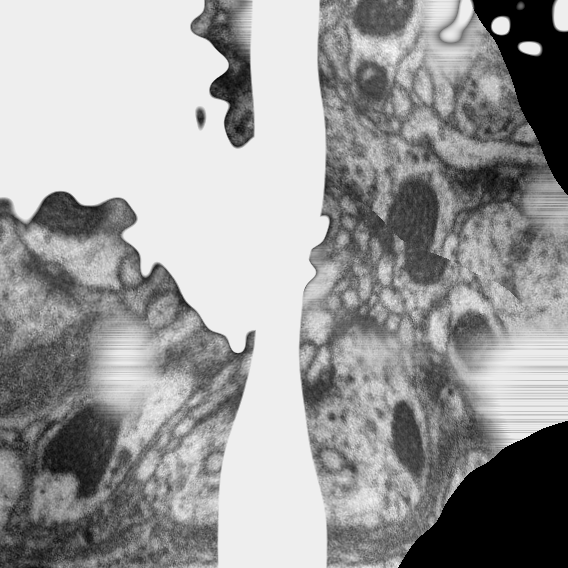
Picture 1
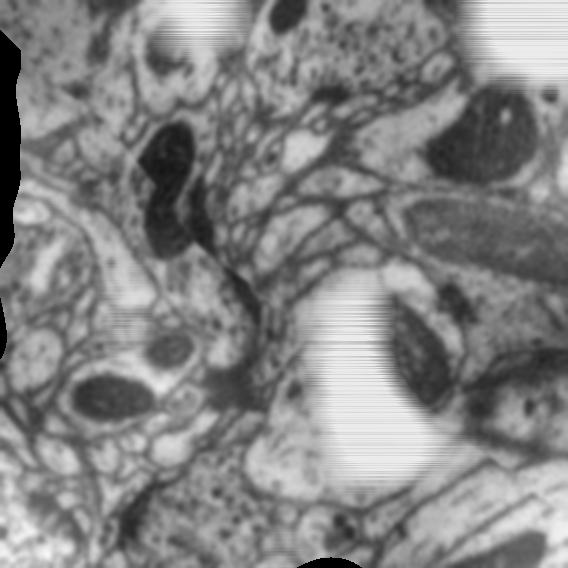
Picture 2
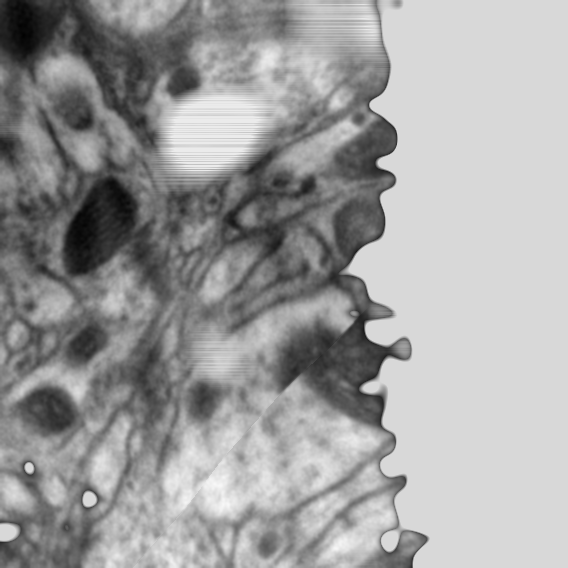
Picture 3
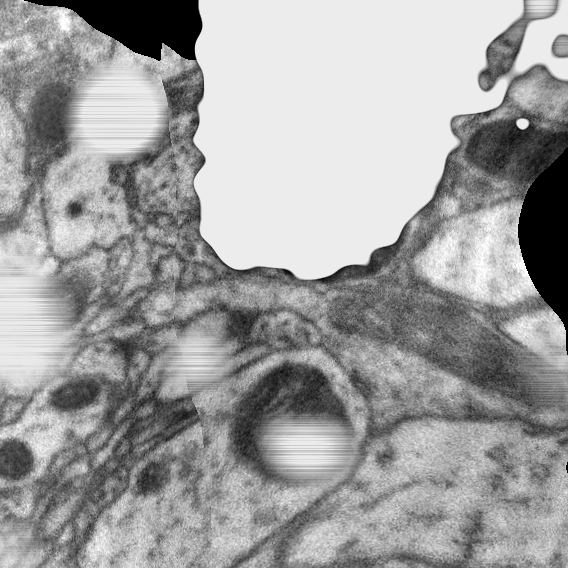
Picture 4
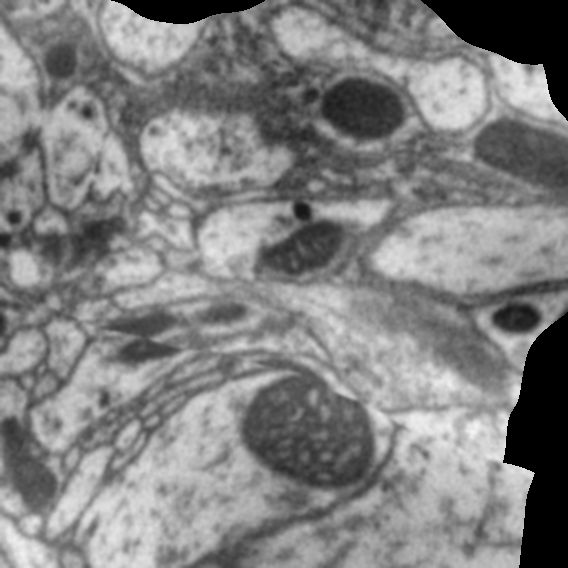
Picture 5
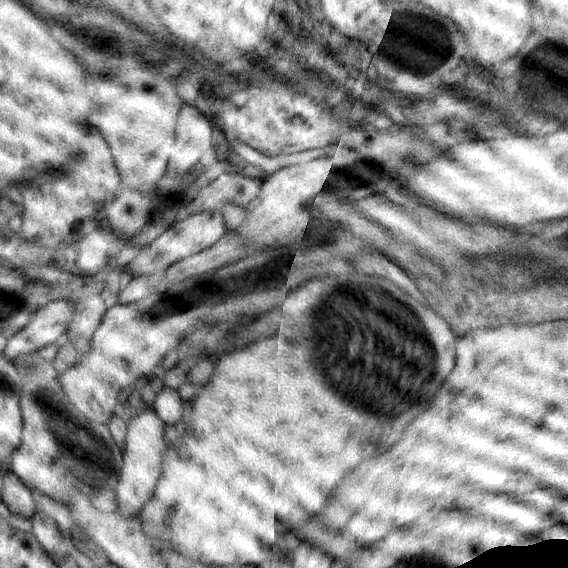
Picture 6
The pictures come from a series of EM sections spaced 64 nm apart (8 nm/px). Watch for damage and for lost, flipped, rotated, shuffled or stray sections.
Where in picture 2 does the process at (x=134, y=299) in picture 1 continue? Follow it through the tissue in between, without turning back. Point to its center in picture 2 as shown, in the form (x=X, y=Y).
(x=337, y=233)

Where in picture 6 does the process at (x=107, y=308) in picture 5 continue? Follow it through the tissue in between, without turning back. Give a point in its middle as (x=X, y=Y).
(x=138, y=288)

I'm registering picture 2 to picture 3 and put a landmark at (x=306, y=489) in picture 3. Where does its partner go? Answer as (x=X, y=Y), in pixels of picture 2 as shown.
(x=371, y=493)

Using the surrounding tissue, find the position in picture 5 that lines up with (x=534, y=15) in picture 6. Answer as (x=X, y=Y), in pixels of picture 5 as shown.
(x=488, y=95)

